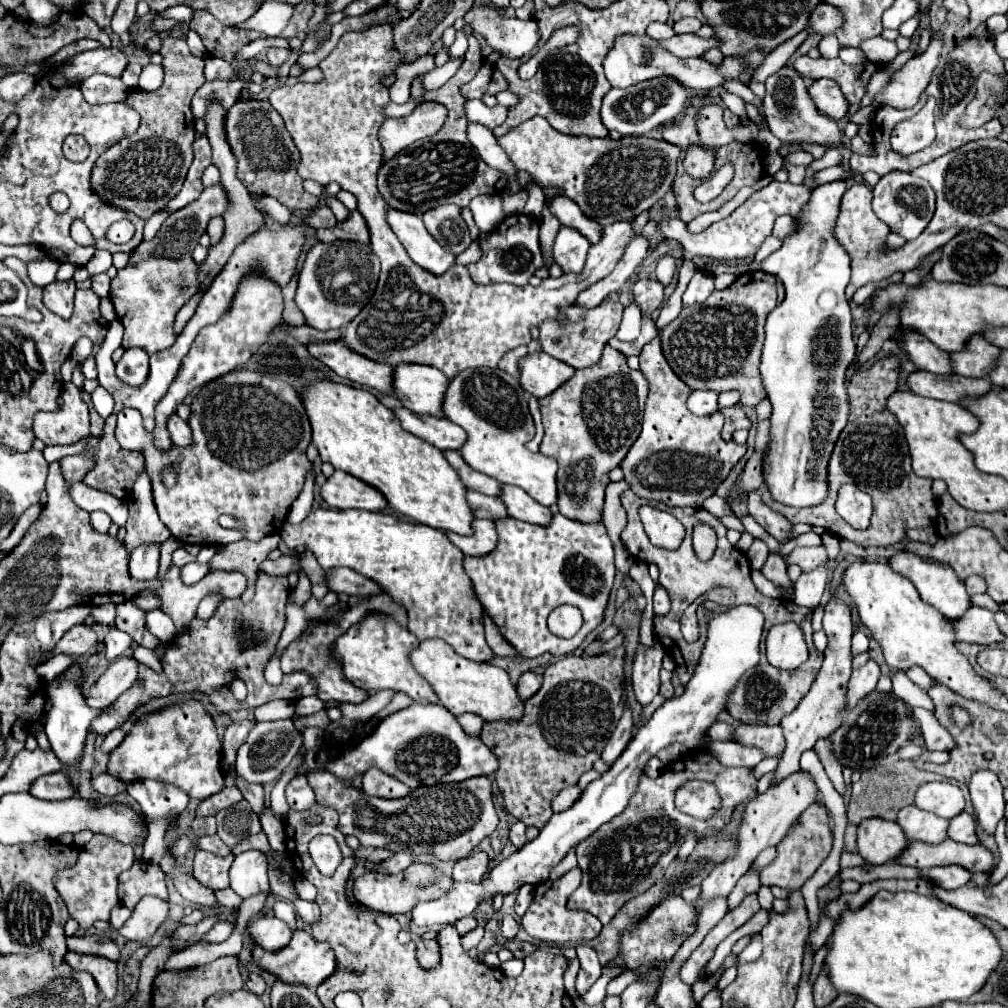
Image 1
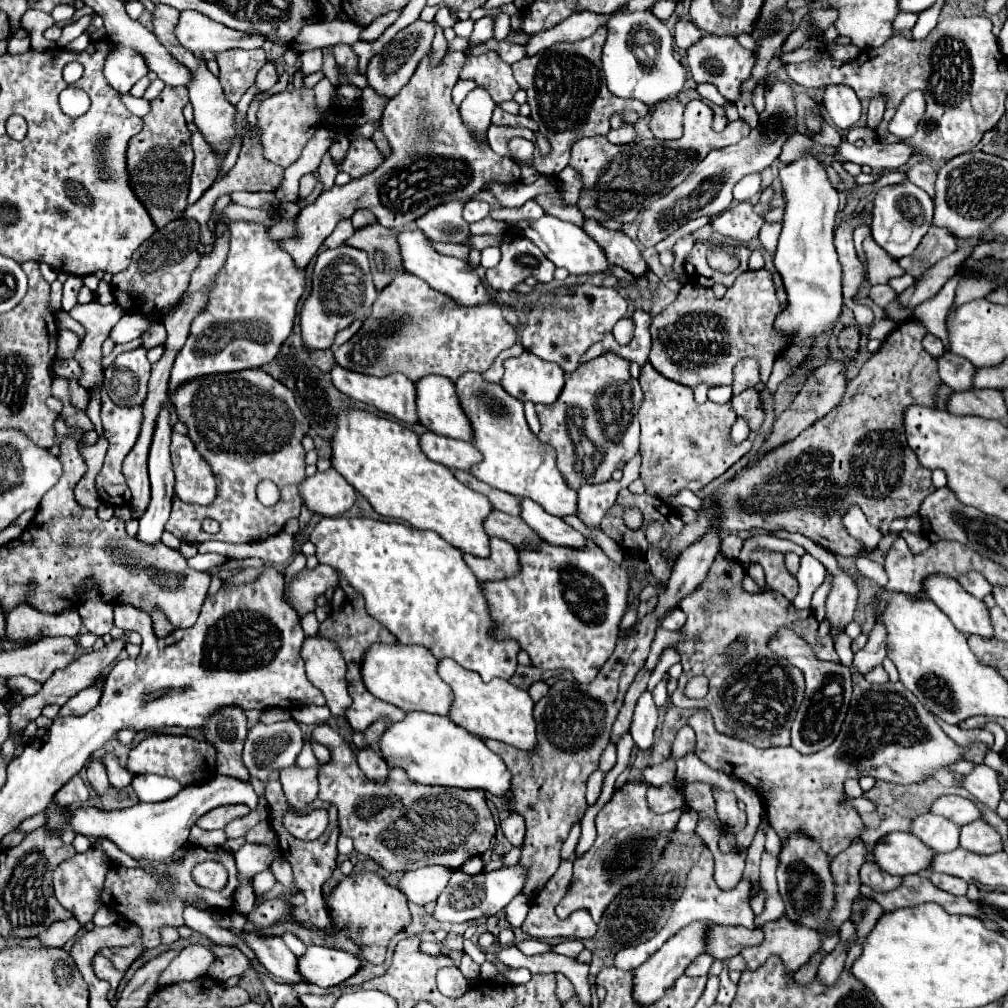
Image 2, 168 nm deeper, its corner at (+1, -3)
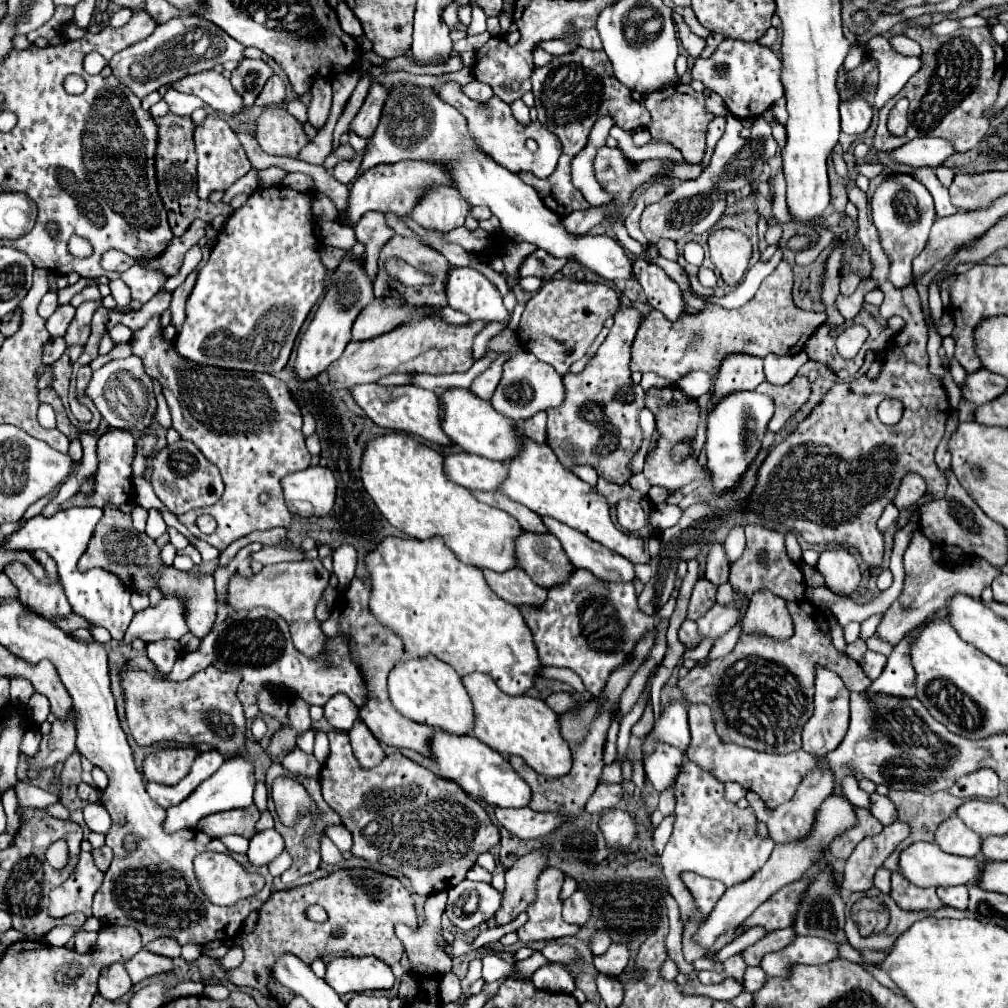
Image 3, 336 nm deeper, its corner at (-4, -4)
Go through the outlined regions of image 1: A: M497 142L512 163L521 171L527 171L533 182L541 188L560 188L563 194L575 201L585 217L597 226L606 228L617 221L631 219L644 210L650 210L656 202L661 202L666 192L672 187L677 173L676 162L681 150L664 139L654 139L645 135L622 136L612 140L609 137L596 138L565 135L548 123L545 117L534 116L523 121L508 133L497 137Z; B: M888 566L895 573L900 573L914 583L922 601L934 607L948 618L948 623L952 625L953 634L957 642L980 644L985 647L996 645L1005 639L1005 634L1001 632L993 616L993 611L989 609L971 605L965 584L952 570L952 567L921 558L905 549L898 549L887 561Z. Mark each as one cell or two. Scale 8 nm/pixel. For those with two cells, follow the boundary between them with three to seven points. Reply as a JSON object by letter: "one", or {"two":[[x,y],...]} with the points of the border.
{"A":"one","B":{"two":[[971,605],[961,615],[948,619]]}}

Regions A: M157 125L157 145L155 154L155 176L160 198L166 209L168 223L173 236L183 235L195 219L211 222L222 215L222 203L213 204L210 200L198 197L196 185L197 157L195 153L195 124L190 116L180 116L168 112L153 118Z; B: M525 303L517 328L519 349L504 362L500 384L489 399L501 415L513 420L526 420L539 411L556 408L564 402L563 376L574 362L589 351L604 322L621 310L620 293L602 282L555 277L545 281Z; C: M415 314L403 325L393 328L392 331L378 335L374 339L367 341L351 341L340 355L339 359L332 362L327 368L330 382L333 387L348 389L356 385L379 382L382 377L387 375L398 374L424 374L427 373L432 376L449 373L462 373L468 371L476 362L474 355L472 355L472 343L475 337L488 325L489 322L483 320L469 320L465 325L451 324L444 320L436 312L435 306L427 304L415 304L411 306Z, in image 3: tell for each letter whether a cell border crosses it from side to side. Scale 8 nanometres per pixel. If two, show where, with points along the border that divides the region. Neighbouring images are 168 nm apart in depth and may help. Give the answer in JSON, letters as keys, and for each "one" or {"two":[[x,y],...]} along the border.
{"A":"one","B":{"two":[[519,346],[522,346],[540,360],[547,362],[562,376]]},"C":"one"}

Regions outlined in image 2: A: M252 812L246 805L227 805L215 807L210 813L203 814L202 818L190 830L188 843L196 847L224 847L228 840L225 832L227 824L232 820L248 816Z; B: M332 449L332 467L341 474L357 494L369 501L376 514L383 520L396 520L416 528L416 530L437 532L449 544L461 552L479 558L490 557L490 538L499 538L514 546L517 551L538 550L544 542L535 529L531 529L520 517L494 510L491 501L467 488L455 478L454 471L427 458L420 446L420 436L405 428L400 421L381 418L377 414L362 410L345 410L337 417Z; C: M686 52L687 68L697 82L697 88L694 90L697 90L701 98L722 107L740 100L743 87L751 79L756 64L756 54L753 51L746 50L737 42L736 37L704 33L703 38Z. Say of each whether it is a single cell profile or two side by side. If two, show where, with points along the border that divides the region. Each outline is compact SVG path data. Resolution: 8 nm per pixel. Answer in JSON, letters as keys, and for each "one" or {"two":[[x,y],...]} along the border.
{"A":{"two":[[195,825],[203,829],[224,829]]},"B":{"two":[[493,509],[484,519],[483,523],[484,530],[490,537]]},"C":{"two":[[697,83],[710,83],[728,102]]}}

